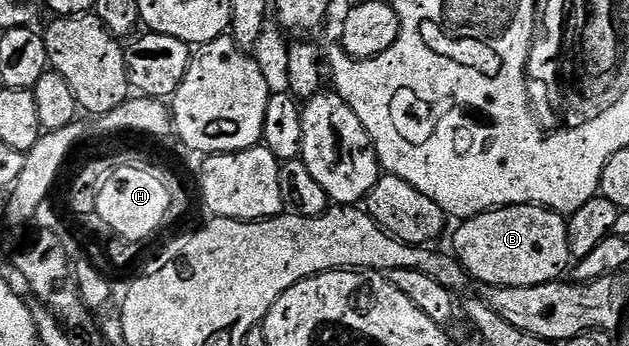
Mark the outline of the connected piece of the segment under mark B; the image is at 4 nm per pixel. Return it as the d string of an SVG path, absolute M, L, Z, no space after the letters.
M515 204L511 208L492 208L480 216L469 216L455 232L453 255L468 277L479 284L491 284L495 288L516 288L517 286L541 286L554 284L559 276L572 263L567 237L567 221L558 212L550 208L539 208L535 204Z

